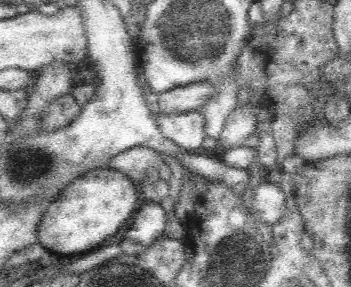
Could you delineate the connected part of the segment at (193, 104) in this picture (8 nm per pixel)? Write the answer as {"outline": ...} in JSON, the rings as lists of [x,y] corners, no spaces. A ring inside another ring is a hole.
{"outline":[[[195,84],[177,86],[167,92],[158,94],[159,113],[180,114],[200,110],[209,102],[215,92],[212,84]]]}

